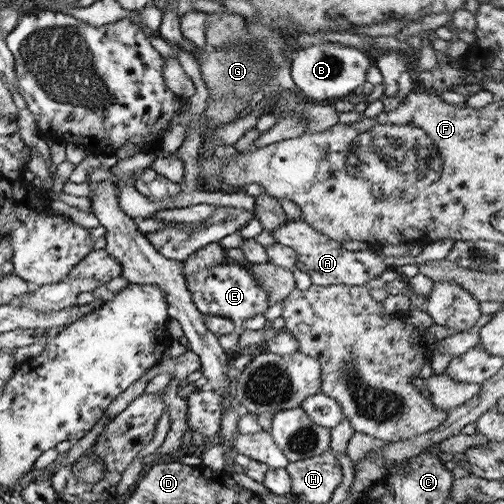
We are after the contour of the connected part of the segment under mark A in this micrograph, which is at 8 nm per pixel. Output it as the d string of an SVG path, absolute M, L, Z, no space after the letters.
M286 219L281 227L271 232L274 244L292 248L297 254L296 266L307 272L312 285L329 286L332 284L347 286L363 286L369 280L379 277L385 271L382 257L371 249L349 251L341 247L340 243L328 236L317 232L304 221Z

